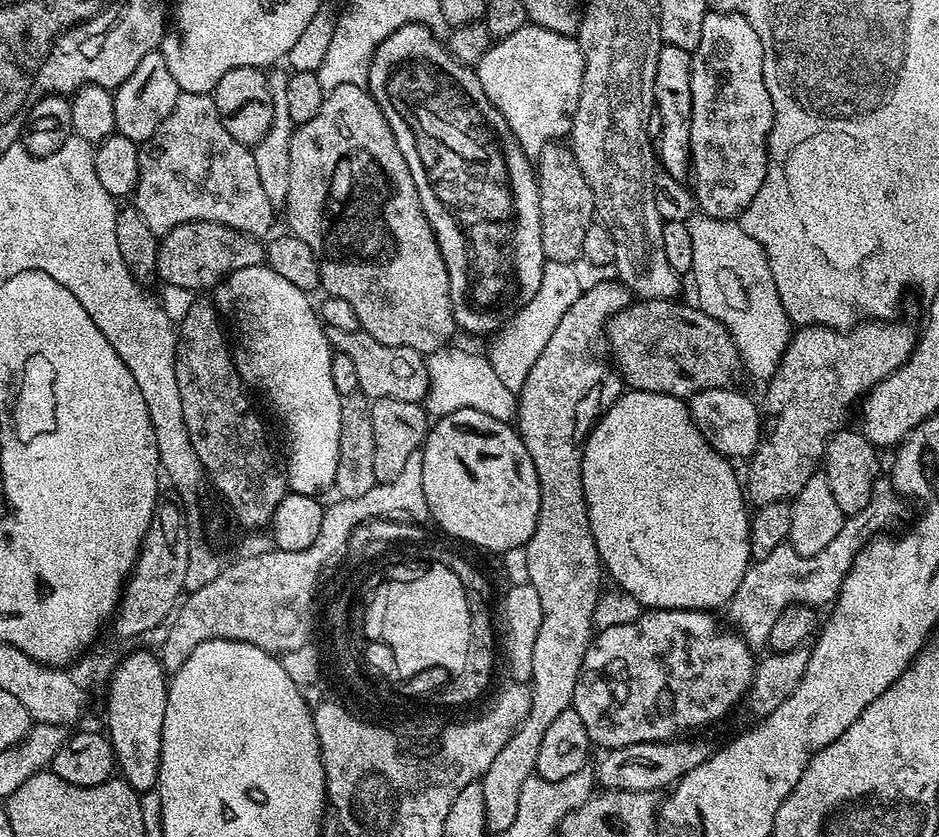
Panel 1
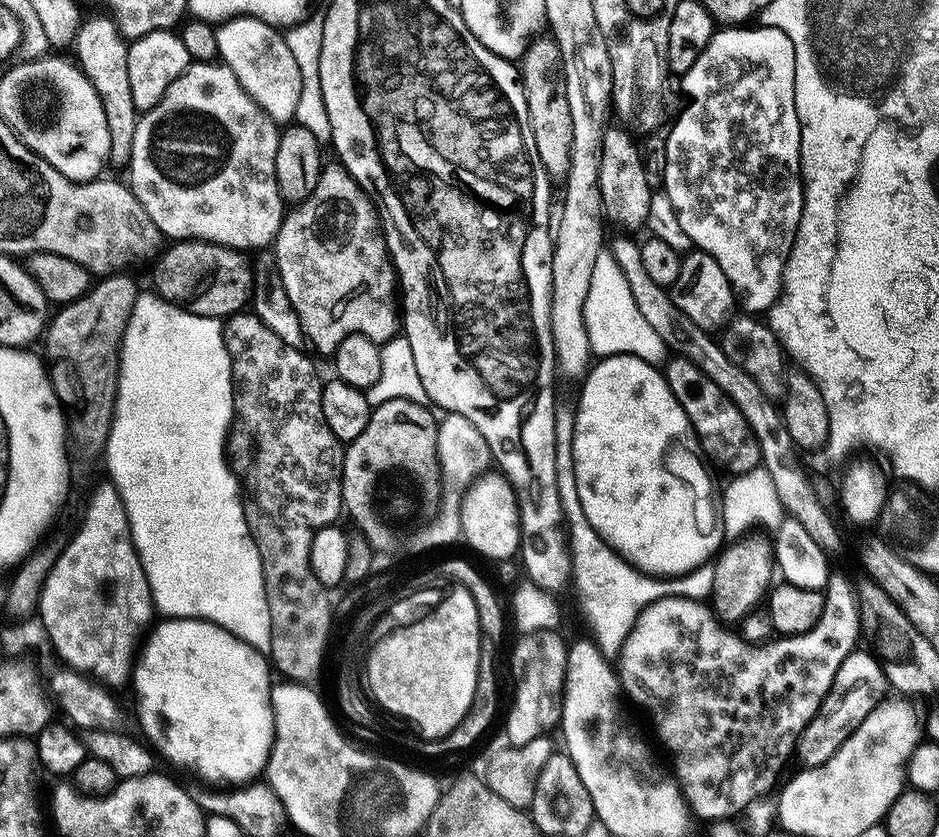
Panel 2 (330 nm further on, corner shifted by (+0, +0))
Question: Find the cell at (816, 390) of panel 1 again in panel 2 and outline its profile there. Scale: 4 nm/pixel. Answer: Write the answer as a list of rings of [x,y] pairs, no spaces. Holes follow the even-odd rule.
[[[744,534],[732,545],[725,547],[723,551],[715,557],[712,569],[712,595],[710,597],[710,607],[721,621],[739,622],[743,620],[747,612],[753,611],[756,604],[765,599],[774,576],[773,541],[768,536],[750,536]]]

